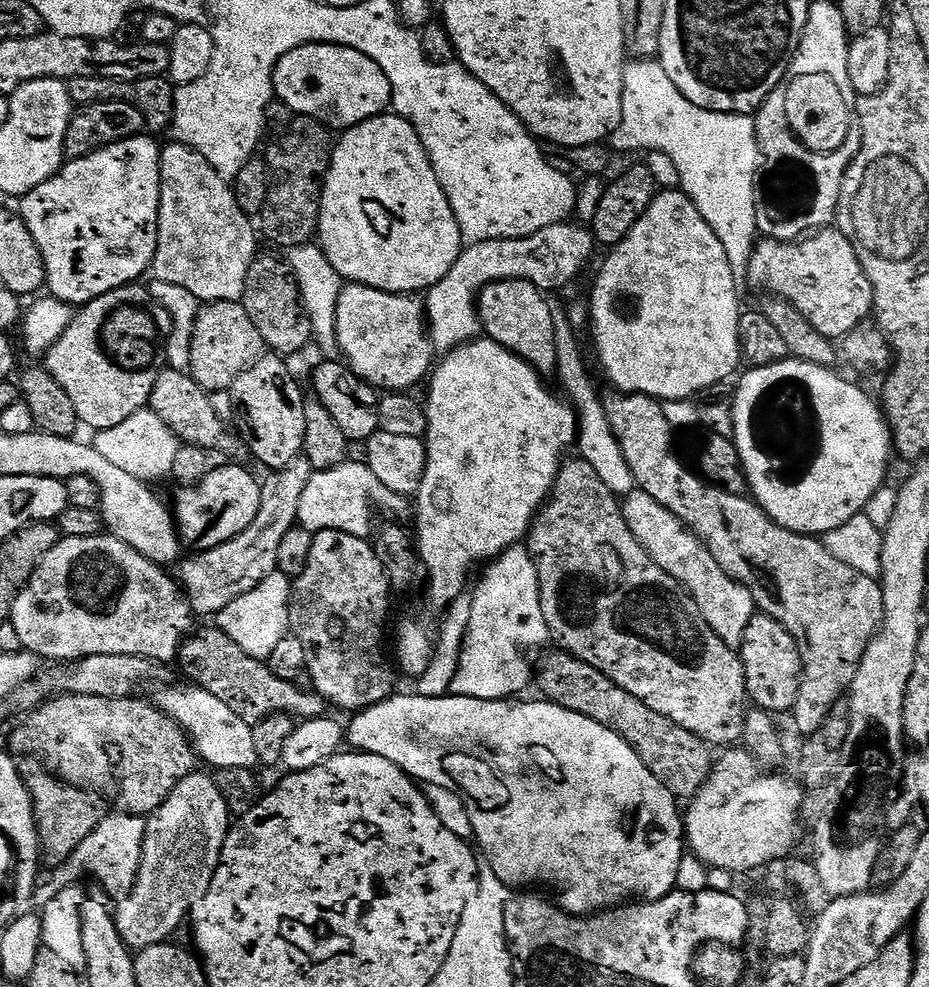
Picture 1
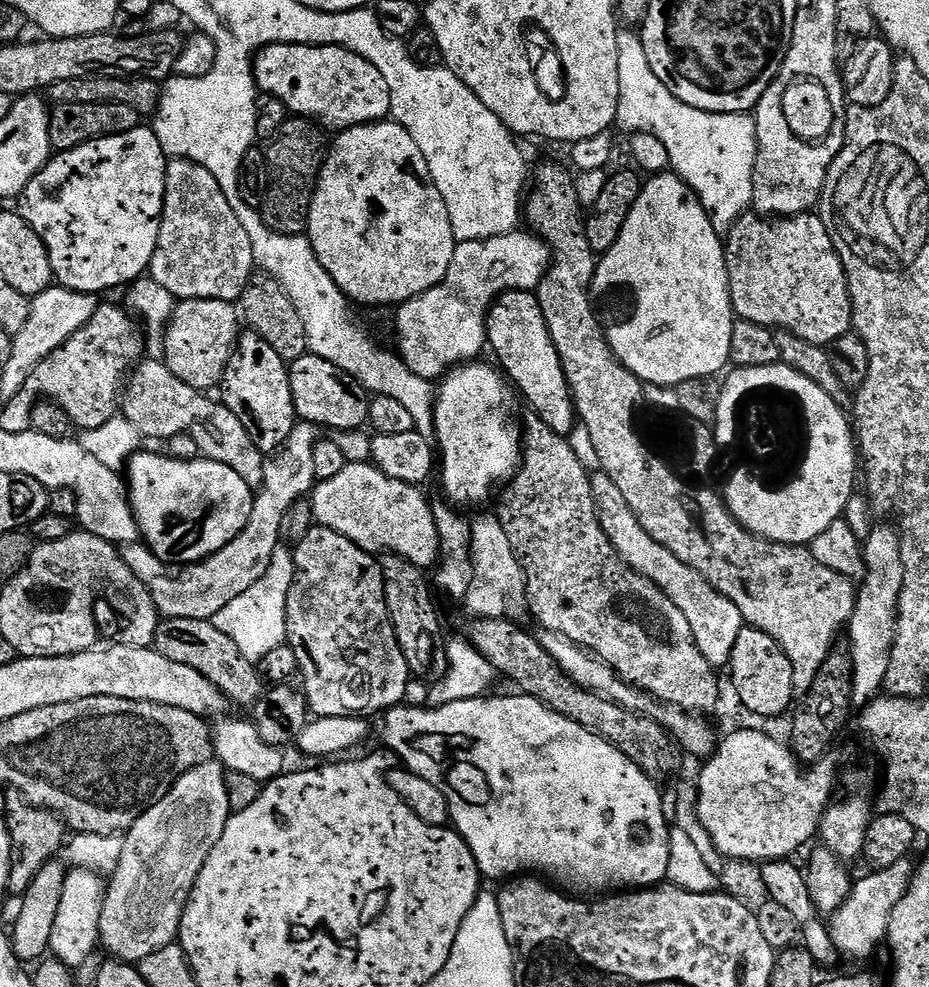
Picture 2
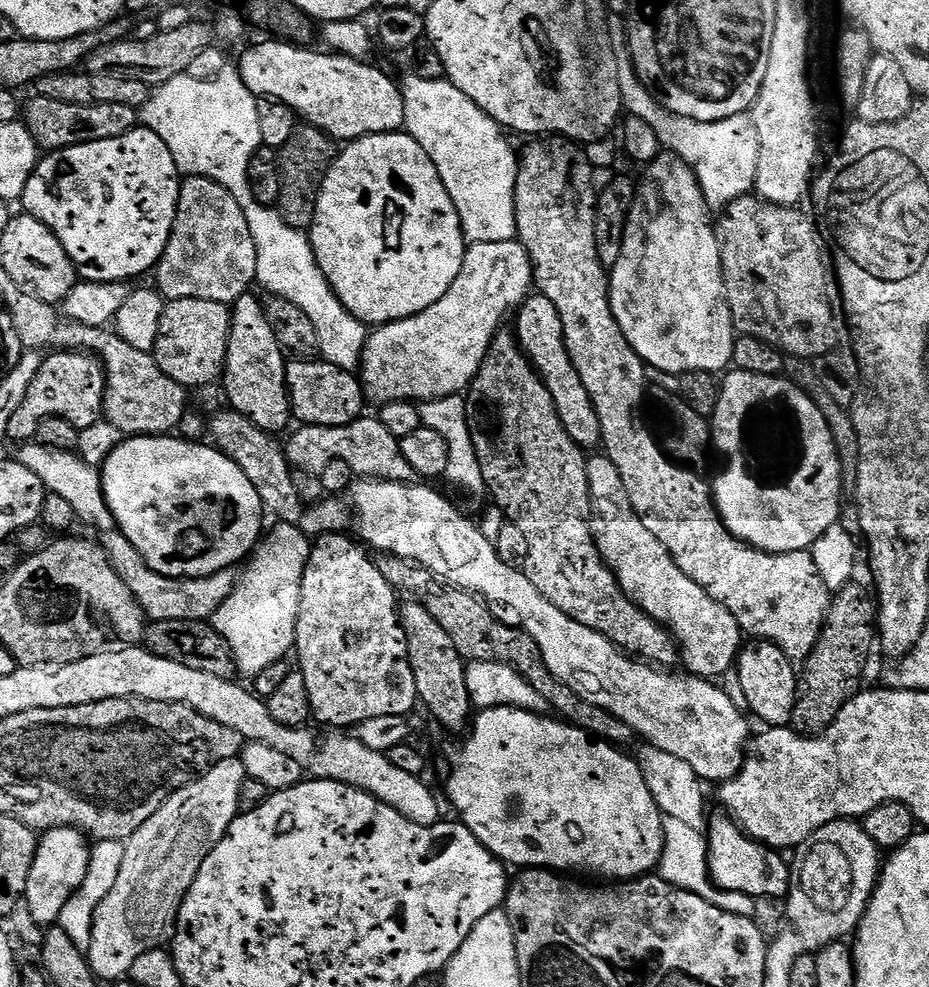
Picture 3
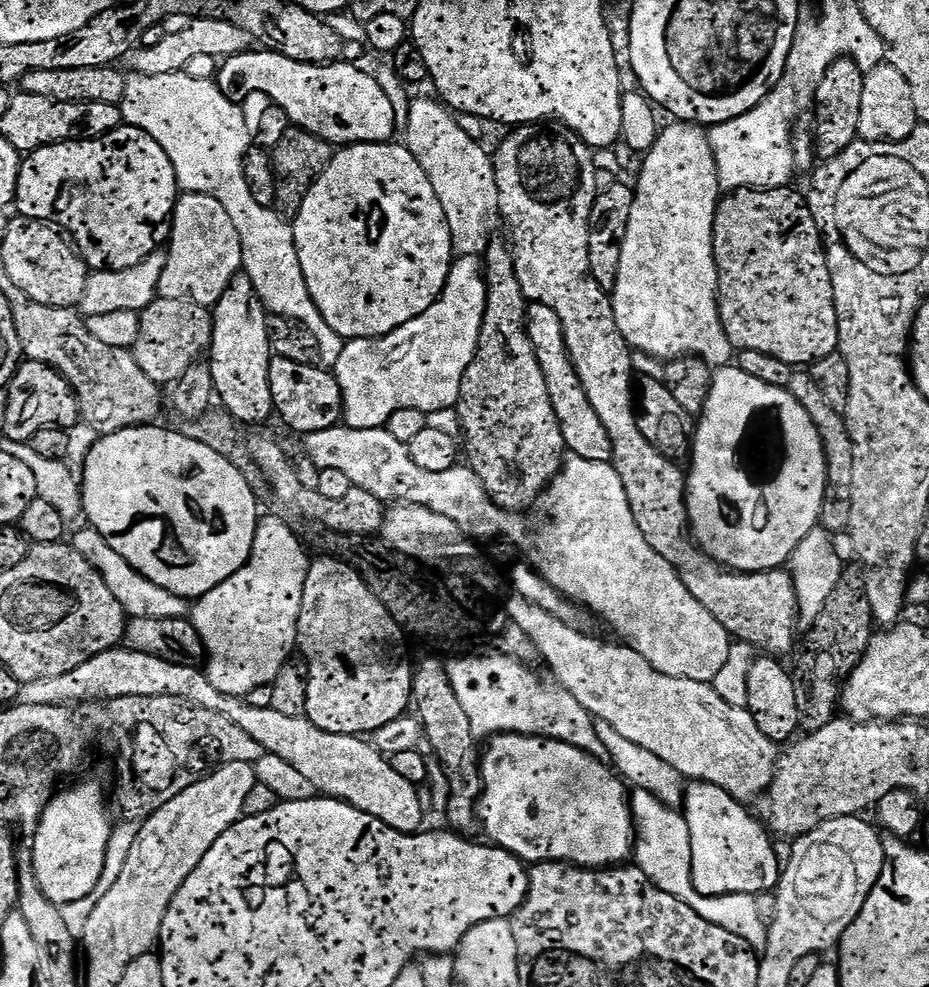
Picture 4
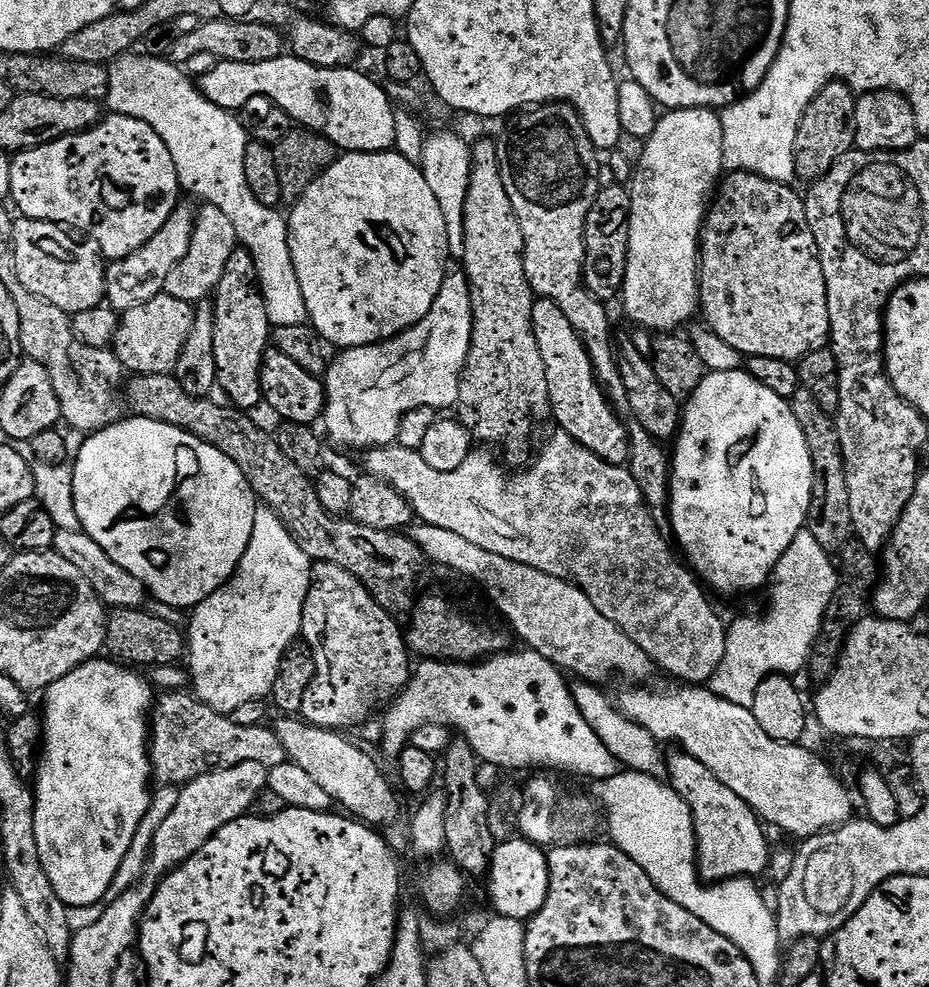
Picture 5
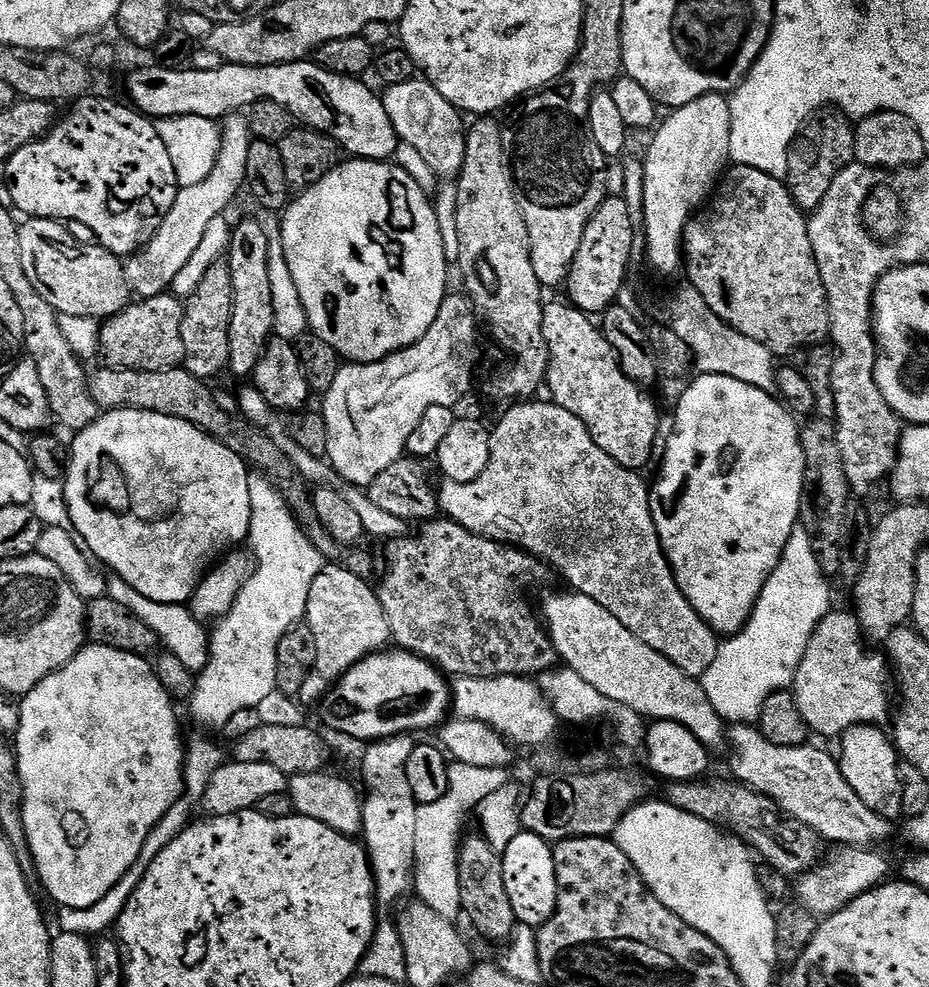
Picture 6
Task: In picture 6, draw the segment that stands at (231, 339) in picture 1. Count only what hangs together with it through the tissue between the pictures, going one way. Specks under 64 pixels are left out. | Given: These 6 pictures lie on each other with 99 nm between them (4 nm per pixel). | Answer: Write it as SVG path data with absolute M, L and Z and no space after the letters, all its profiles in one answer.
M171 294L137 299L118 314L109 316L100 326L99 359L107 367L161 372L183 361L182 318L184 304Z

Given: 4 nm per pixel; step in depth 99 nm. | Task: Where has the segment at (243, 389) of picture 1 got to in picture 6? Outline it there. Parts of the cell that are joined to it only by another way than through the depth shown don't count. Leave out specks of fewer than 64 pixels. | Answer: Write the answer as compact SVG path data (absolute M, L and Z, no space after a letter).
M259 219L244 220L233 227L226 253L233 282L227 367L236 376L251 377L261 353L264 352L265 344L274 332L274 298L270 294L270 254L273 250Z

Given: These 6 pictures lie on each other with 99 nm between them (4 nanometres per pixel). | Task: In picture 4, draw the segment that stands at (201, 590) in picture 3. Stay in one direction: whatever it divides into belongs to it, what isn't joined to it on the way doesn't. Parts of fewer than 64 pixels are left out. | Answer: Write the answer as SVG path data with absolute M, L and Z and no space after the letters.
M83 527L78 529L72 537L70 536L72 548L78 550L78 554L82 554L82 558L86 558L86 562L90 562L90 566L94 566L102 574L106 586L110 586L110 592L114 594L114 598L122 602L124 611L129 617L178 618L189 615L190 604L185 597L170 594L170 590L162 590L162 586L154 586L150 578L138 574L138 570L134 570L134 566L130 566L130 562L126 562L126 558L122 558L118 550L112 549L110 542L106 542L106 538L102 538L102 534L98 534L96 528Z

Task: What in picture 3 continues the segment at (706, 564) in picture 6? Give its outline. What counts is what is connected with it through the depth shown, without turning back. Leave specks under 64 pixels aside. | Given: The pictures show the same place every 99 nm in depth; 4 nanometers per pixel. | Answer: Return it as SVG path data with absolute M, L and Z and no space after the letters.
M735 370L729 371L724 378L725 380L722 380L720 384L720 396L716 400L716 411L710 417L710 431L715 451L717 448L728 459L728 469L713 482L712 488L710 484L710 495L714 501L716 513L720 517L721 523L724 524L724 529L741 545L761 552L803 552L811 549L812 543L819 536L824 536L826 530L837 527L842 509L840 492L842 493L844 488L844 480L840 476L840 459L836 453L830 426L826 422L822 410L818 410L816 403L799 386L787 378L781 378L780 376L759 376L758 374L737 372Z

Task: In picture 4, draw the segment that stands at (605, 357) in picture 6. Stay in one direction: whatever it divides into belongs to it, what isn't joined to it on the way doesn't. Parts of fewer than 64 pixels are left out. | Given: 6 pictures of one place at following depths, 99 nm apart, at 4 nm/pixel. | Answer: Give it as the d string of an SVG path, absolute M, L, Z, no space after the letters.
M529 303L527 321L530 342L534 346L534 354L538 358L538 362L542 366L542 374L546 378L546 390L550 390L550 402L554 406L558 426L562 426L565 449L578 458L590 458L590 462L609 463L612 458L612 443L606 434L606 426L602 426L598 414L594 414L594 406L590 406L590 398L586 398L586 390L582 388L582 382L574 370L572 359L568 356L568 347L564 341L564 331L558 314L554 314L554 310L550 310L550 306Z

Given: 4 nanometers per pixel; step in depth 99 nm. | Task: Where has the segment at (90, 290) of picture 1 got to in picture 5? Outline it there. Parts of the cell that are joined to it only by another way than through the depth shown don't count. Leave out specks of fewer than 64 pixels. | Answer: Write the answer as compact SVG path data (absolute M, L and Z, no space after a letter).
M105 115L100 123L85 132L15 153L10 163L10 200L20 207L19 215L69 229L77 228L72 229L77 233L85 232L88 235L85 237L108 262L126 258L134 254L134 250L146 246L146 242L166 226L170 214L182 200L172 149L158 138L149 124L129 116Z

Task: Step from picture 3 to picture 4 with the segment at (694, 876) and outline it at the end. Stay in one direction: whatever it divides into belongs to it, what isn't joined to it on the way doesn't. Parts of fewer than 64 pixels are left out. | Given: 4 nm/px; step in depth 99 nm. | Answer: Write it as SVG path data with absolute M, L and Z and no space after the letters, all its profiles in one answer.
M641 788L631 793L632 820L636 824L636 847L634 849L635 867L641 868L666 894L674 894L686 906L698 910L706 922L714 922L722 926L722 930L730 930L730 934L738 934L738 938L746 938L752 948L763 950L768 937L766 916L760 913L757 897L730 894L729 896L707 896L694 890L692 881L692 855L690 854L690 826L686 826L683 811L663 804L654 794Z

